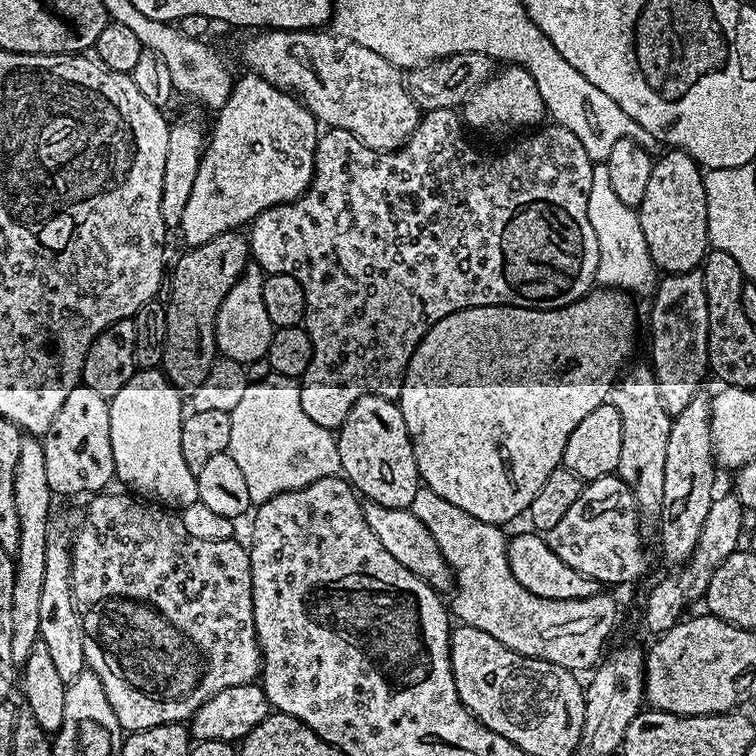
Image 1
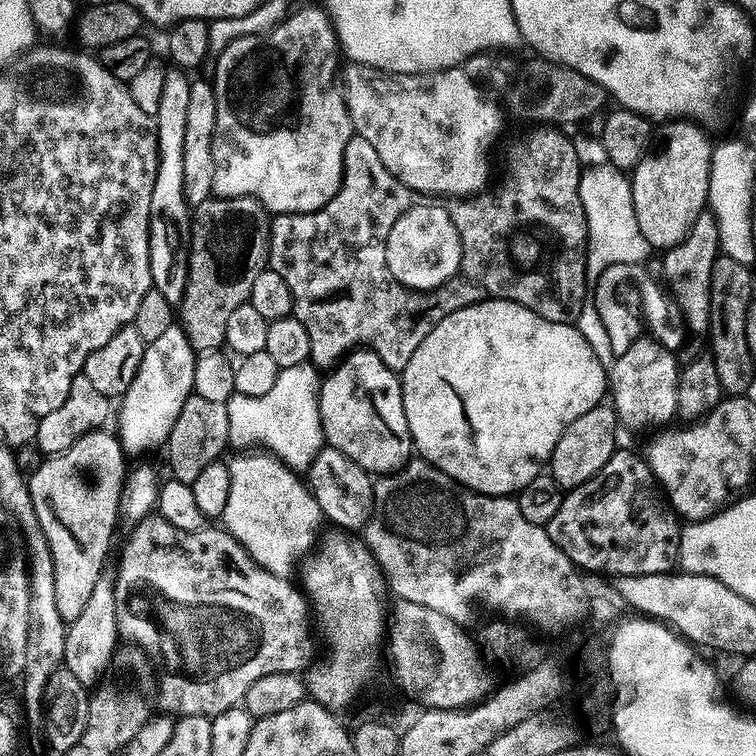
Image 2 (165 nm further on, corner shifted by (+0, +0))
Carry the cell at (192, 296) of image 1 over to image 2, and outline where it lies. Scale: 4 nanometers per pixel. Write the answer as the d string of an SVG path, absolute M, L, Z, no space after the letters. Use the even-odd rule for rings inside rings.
M238 196L209 198L195 205L191 213L188 285L178 304L178 320L197 353L215 352L225 347L226 327L238 306L248 303L255 279L268 267L268 246L272 221L263 204Z

